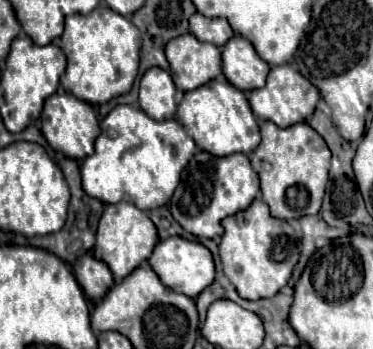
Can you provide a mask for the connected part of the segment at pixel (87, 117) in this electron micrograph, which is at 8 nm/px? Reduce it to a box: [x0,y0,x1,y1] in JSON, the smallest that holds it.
[41,93,101,159]

